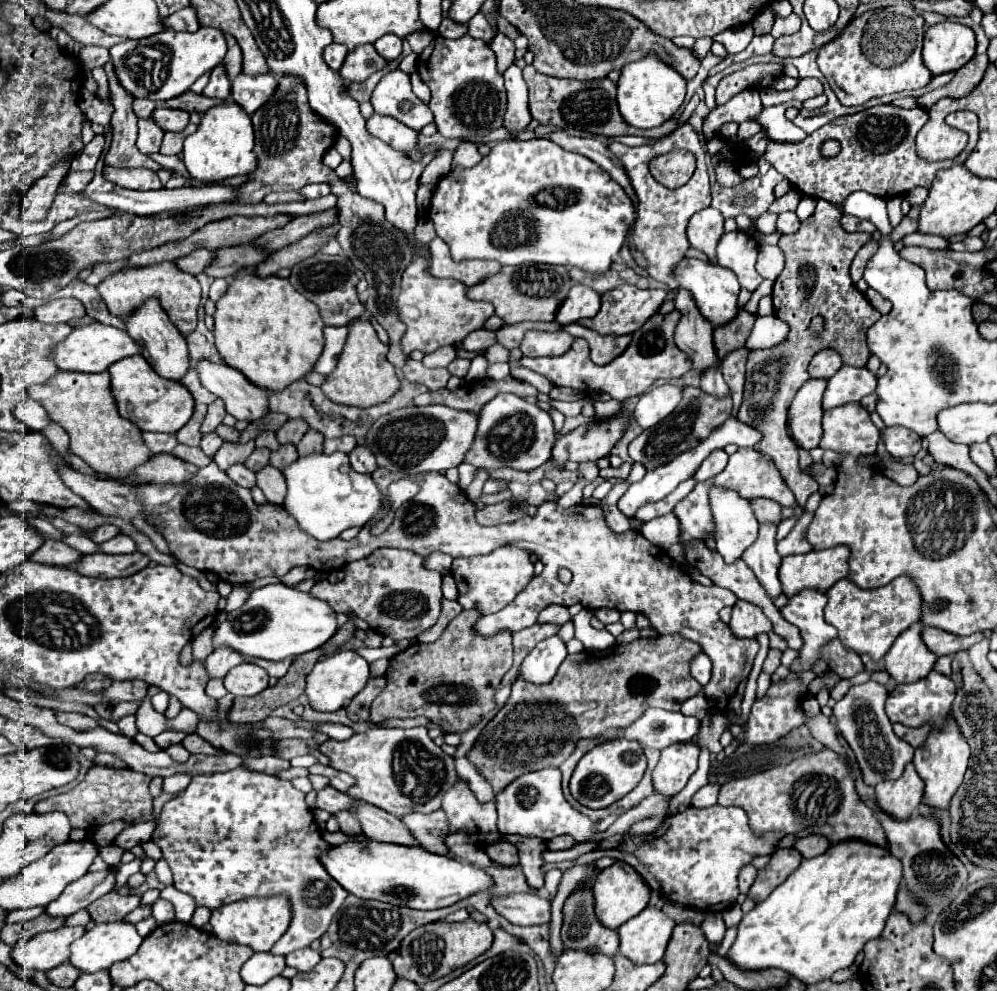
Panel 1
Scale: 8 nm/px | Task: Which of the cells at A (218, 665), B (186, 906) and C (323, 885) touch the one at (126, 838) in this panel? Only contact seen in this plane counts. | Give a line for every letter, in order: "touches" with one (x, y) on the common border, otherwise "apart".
A: apart
B: apart
C: touches (153, 829)

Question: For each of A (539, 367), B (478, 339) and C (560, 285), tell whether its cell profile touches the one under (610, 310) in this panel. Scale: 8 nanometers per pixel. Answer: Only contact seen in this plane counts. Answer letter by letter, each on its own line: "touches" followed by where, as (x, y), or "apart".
A: touches (644, 323)
B: apart
C: apart

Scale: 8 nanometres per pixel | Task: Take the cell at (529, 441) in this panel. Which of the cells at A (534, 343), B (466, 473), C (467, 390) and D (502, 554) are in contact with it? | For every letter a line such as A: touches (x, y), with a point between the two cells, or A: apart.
A: apart
B: touches (471, 464)
C: touches (497, 396)
D: apart

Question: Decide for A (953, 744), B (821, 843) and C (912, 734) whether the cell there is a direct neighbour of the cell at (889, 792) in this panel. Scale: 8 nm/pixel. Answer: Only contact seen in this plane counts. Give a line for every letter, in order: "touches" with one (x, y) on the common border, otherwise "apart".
A: touches (921, 779)
B: apart
C: apart

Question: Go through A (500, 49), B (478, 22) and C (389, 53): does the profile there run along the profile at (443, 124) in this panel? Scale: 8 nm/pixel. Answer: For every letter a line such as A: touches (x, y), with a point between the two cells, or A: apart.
A: touches (495, 60)
B: touches (478, 38)
C: apart

